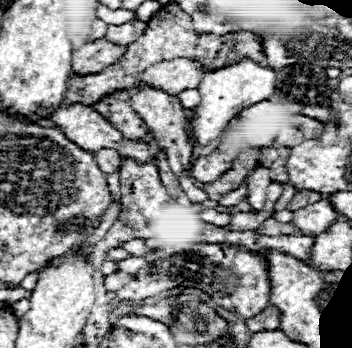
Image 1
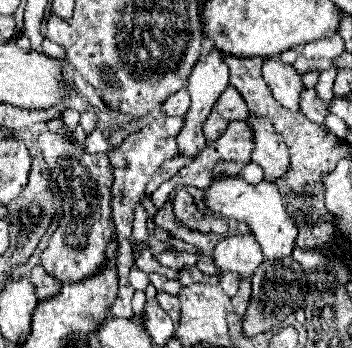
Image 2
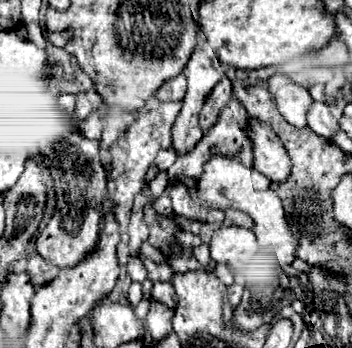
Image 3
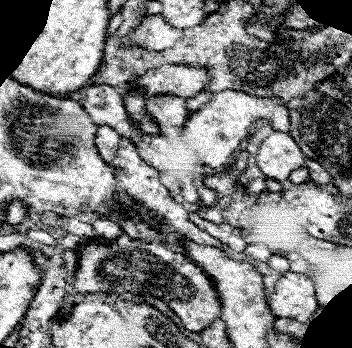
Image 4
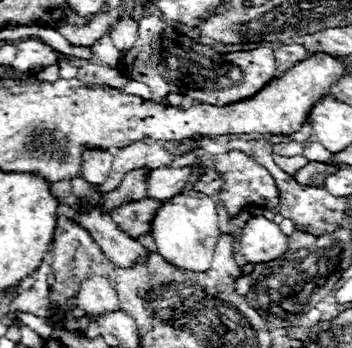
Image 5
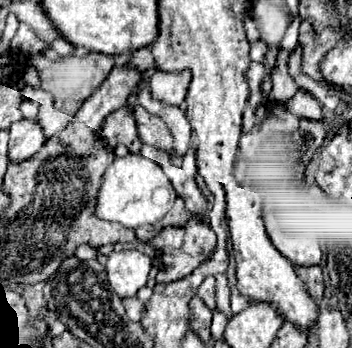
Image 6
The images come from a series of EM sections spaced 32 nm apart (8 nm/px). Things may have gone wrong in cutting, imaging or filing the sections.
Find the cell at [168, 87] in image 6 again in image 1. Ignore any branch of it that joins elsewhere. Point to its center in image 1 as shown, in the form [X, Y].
[108, 161]

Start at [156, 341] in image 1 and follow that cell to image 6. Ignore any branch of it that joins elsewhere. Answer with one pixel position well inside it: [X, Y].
[343, 174]

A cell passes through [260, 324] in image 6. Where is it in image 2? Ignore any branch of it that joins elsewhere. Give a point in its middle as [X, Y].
[120, 338]

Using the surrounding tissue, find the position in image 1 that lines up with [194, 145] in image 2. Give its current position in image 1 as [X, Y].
[149, 151]

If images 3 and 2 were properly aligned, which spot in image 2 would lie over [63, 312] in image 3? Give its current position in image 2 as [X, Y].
[67, 323]

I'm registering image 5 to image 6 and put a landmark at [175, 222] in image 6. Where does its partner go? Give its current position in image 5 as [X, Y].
[219, 190]

